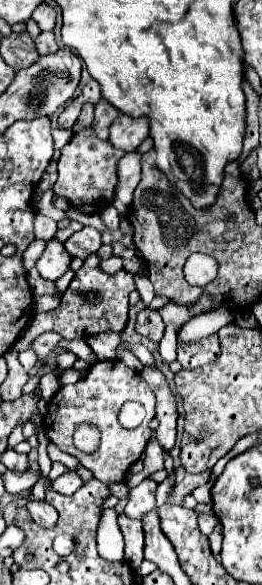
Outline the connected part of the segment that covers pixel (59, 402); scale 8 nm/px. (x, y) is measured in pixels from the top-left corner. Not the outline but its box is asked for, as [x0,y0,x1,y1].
[44,359,154,483]

